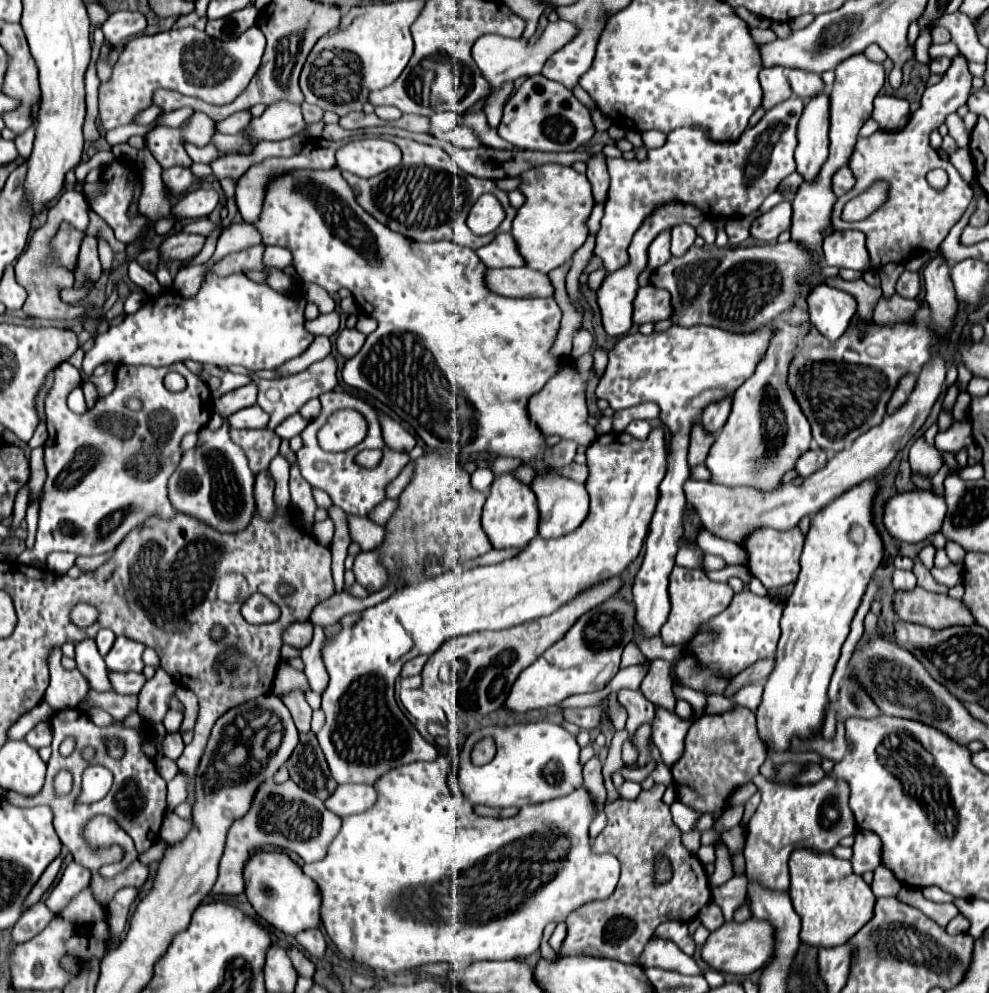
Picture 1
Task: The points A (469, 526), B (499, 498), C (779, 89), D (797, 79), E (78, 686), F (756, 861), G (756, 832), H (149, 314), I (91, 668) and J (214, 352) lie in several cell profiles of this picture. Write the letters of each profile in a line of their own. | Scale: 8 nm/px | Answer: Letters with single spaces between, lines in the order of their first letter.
A
B
C
D
E
F G
H J
I

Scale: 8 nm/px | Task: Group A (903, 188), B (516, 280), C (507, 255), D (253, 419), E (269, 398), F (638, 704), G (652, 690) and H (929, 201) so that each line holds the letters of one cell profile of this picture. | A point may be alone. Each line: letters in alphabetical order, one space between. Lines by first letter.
A H
B
C
D
E
F
G

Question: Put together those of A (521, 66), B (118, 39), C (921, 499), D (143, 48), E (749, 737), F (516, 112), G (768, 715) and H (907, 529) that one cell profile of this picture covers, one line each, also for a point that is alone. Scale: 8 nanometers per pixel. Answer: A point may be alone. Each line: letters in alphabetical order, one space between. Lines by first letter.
A
B
C H
D
E
F
G

